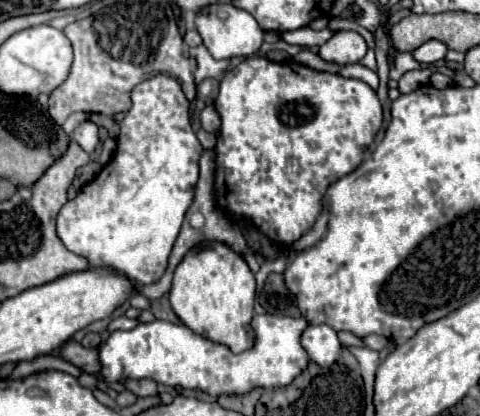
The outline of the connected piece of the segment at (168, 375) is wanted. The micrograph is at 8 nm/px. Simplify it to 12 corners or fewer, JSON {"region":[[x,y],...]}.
{"region":[[255,314],[233,354],[185,324],[117,330],[107,382],[151,378],[213,398],[303,372],[305,318]]}

